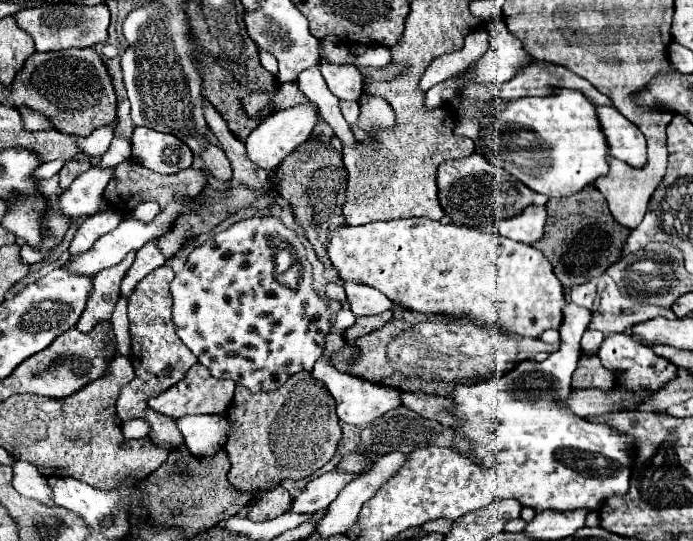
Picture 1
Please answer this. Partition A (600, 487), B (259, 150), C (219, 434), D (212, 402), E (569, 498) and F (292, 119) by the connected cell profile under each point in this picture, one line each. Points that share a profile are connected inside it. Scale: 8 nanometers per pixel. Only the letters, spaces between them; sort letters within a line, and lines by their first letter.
A E
B F
C
D

